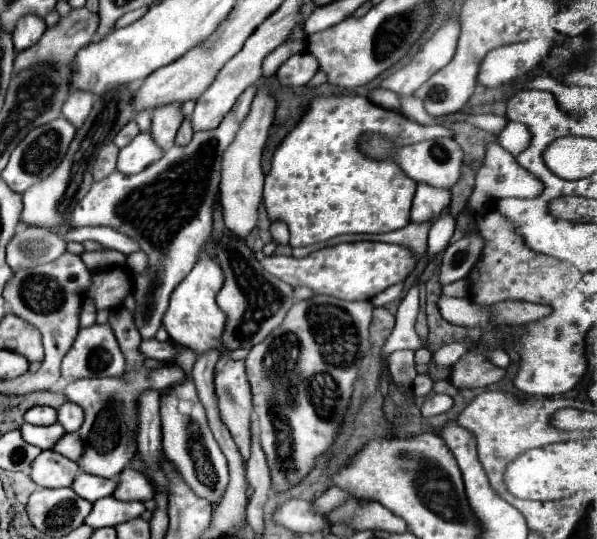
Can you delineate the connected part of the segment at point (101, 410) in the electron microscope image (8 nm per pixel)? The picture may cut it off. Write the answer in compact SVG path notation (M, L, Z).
M168 364L164 368L154 370L132 370L118 378L82 378L74 380L62 388L62 394L80 404L84 408L86 420L78 430L84 442L84 454L78 460L80 468L88 474L102 478L116 478L134 458L136 454L136 396L146 392L146 388L158 388L158 392L168 386L180 382L184 378L184 370L176 364Z

